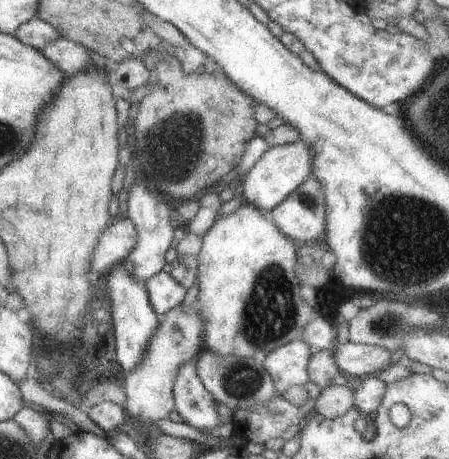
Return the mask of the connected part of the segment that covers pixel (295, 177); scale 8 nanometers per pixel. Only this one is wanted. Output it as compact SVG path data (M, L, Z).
M296 140L290 144L269 147L243 176L237 189L244 196L245 203L252 204L264 212L271 212L286 196L290 196L311 172L312 152L302 140Z

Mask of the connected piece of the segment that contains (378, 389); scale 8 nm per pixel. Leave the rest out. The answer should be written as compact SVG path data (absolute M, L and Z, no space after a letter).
M377 376L365 377L354 382L354 407L369 421L382 402L386 385Z

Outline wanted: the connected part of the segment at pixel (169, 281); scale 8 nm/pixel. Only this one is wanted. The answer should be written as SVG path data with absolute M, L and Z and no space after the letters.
M163 270L146 282L146 288L150 304L154 308L154 312L159 315L164 315L168 310L176 308L187 293L187 289L180 286L170 273Z

